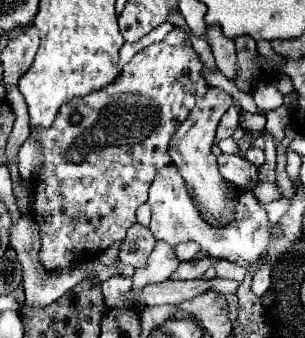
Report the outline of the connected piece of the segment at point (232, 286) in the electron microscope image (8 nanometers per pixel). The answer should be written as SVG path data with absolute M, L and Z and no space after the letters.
M217 277L212 278L212 289L216 292L234 294L237 292L238 287L239 283L237 281Z

